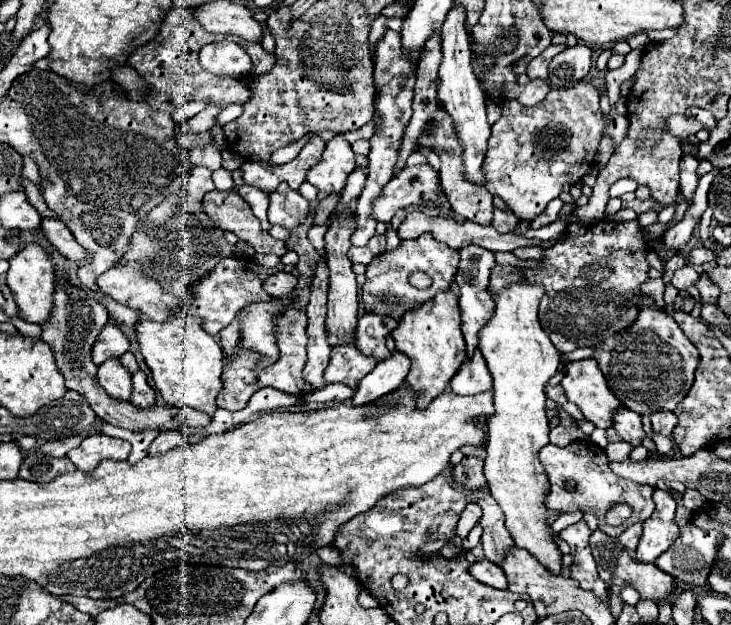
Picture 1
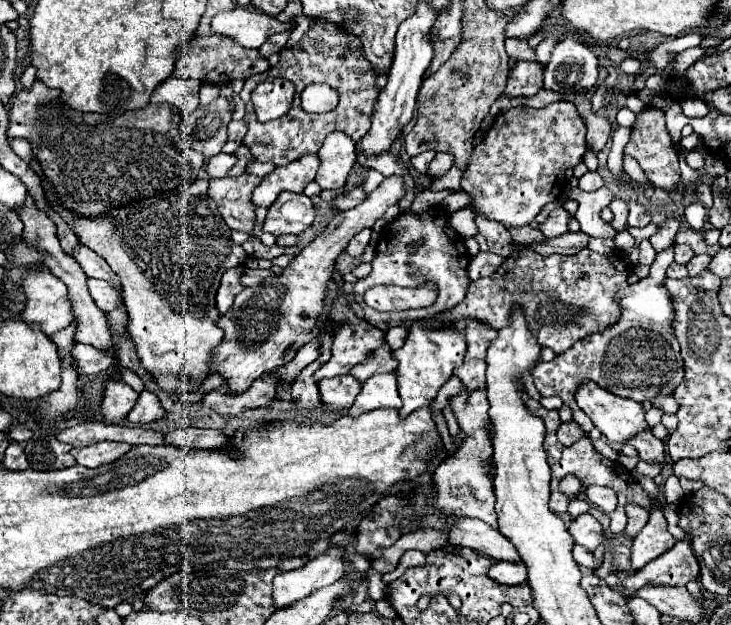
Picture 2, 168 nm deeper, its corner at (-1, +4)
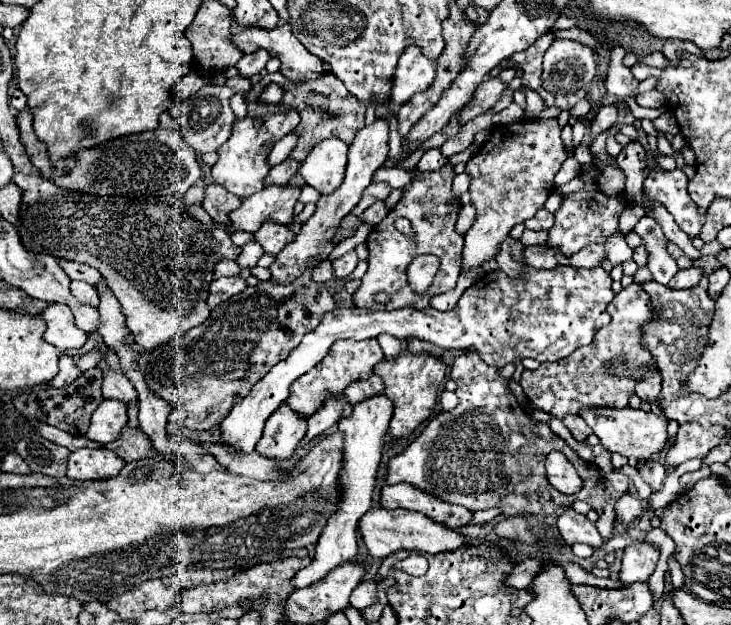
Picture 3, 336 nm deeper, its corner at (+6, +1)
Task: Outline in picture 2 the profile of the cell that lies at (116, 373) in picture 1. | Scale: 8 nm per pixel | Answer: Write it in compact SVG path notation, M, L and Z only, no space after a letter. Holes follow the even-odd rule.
M108 380L106 394L104 394L104 400L100 406L104 422L106 424L122 422L128 416L128 412L134 408L136 400L138 400L138 394L126 382Z

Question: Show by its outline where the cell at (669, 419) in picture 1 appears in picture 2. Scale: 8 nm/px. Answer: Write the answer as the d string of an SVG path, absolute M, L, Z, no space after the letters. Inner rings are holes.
M658 396L658 398L652 400L652 406L664 410L666 414L676 414L678 412L678 404L676 404L676 400L672 396Z

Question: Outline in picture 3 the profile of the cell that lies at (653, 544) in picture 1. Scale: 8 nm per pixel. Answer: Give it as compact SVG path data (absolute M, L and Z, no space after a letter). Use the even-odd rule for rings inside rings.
M635 539L623 551L623 565L621 565L619 579L625 585L637 583L637 581L647 581L651 577L651 573L655 571L657 559L659 559L659 547L657 545Z

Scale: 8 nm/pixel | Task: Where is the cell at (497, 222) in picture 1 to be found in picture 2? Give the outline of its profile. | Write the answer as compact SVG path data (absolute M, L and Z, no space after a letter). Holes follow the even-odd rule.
M524 226L524 228L512 228L510 234L512 234L512 240L514 240L520 248L526 248L526 246L530 246L530 244L542 240L542 234L540 234L538 230L530 228L530 226Z

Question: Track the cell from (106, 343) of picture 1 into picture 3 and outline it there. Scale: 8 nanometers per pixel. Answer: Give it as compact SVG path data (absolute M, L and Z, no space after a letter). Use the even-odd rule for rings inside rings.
M61 355L61 359L59 359L59 373L55 375L55 379L51 383L53 383L53 387L63 387L63 385L69 385L71 381L75 381L81 373L83 371L75 365L71 355Z

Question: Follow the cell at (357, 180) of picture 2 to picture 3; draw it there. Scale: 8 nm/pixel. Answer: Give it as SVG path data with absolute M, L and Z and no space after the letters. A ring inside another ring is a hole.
M375 117L371 125L365 125L363 129L359 129L353 143L349 145L349 161L347 161L347 171L341 187L335 189L331 195L323 195L317 201L317 209L311 215L311 219L303 223L297 237L275 257L275 263L269 267L271 281L279 281L279 285L287 285L309 265L311 257L319 255L325 259L333 251L335 243L331 239L335 235L335 229L339 227L339 221L359 203L363 189L371 183L375 169L379 169L385 163L387 153L389 153L389 119Z

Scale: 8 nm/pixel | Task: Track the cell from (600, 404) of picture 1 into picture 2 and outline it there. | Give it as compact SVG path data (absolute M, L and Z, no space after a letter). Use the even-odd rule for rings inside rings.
M586 382L578 390L576 402L608 442L628 442L636 434L650 430L640 402L614 396L594 382Z

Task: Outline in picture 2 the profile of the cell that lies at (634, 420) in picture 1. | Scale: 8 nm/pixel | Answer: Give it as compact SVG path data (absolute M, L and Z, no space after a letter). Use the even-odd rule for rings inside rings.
M652 432L638 434L638 436L634 436L634 438L628 440L628 442L638 450L640 460L656 462L656 464L664 466L664 442L658 440L658 438L654 438Z

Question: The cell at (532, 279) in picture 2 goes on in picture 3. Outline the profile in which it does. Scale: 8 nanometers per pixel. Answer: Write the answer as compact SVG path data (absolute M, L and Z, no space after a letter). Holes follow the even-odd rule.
M557 265L553 269L525 267L521 277L507 277L501 269L487 273L481 281L463 291L457 305L449 311L427 307L425 311L367 311L359 307L333 309L323 317L319 327L303 337L285 361L279 361L263 379L255 383L251 393L241 399L227 419L221 423L223 443L229 447L251 453L263 435L263 425L269 415L289 397L291 383L303 373L311 371L337 339L371 339L389 333L397 339L417 337L443 349L475 349L485 363L505 367L515 359L533 357L539 363L559 361L571 355L577 347L589 345L595 333L605 327L611 317L607 305L613 301L611 277L603 267L577 269L571 265Z

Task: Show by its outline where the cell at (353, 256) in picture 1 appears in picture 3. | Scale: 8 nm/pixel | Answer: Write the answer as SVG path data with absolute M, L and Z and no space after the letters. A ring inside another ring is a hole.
M325 259L319 267L315 267L313 271L313 281L317 283L327 283L327 281L333 281L335 275L333 275L333 265L329 259Z

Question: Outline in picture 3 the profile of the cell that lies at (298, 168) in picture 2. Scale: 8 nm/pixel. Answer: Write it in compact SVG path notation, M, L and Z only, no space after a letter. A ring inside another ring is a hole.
M269 185L265 189L261 189L259 193L243 199L243 205L235 211L231 211L231 227L227 229L229 233L233 231L247 231L247 233L255 233L263 221L275 221L275 223L283 223L283 225L289 225L291 219L293 219L293 207L297 203L297 197L301 193L301 187L299 185Z

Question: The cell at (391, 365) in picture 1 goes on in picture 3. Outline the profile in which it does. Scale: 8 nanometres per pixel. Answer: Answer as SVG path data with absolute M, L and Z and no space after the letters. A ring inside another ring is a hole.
M383 393L367 397L359 401L353 407L353 413L345 419L339 421L339 431L345 433L345 459L343 459L343 469L341 469L341 481L343 481L343 501L339 505L339 511L331 521L327 521L315 549L315 557L311 565L303 567L301 571L295 573L291 579L291 585L295 589L309 587L313 583L319 583L327 577L329 571L335 567L353 561L357 555L357 523L359 519L371 509L371 493L375 487L375 475L377 467L381 461L381 451L383 451L383 435L389 429L389 421L393 417L393 401L389 401Z

